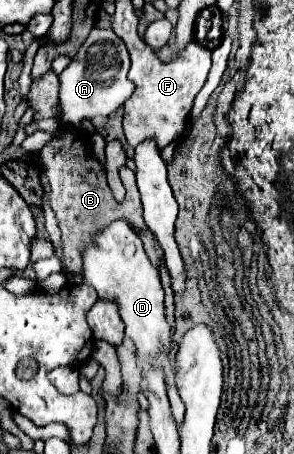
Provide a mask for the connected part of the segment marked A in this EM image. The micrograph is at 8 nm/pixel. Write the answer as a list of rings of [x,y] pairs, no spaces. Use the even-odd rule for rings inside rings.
[[[93,27],[87,41],[79,49],[77,57],[65,67],[59,75],[61,89],[59,101],[63,107],[63,123],[69,127],[77,127],[83,119],[107,117],[117,111],[133,93],[133,83],[127,79],[129,71],[129,53],[125,43],[109,29]]]

